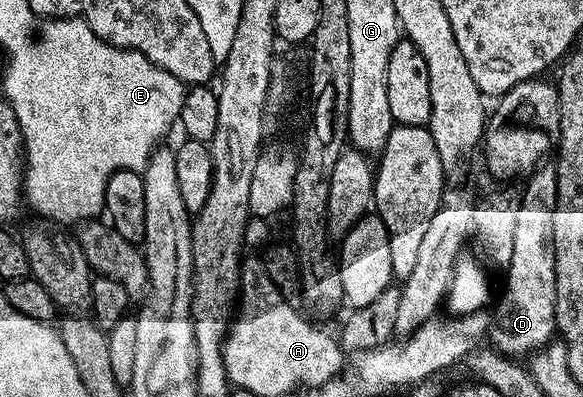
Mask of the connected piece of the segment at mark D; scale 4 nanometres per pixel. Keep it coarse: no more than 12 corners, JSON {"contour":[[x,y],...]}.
{"contour":[[554,164],[520,194],[488,330],[514,359],[557,327]]}

